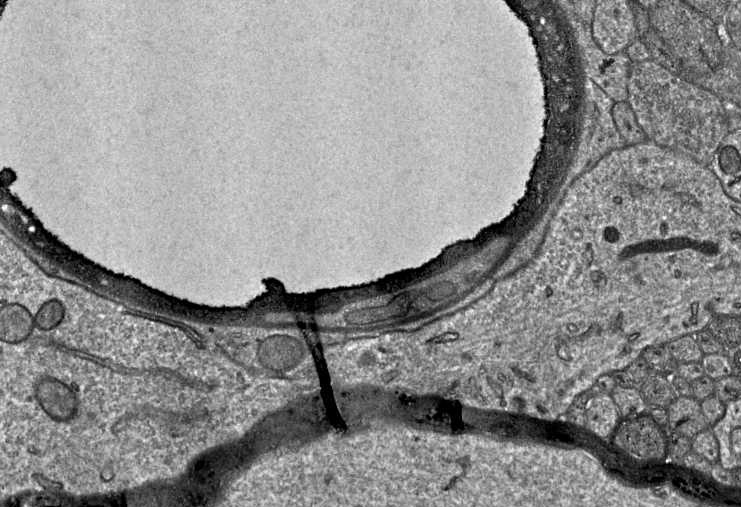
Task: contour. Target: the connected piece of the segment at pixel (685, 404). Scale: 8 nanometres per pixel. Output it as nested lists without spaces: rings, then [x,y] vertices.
[[[676,396],[666,409],[668,427],[673,433],[681,434],[691,440],[697,433],[708,428],[700,401],[694,397]]]

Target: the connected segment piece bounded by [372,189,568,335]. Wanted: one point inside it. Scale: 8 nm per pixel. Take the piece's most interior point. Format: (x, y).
(526, 248)

